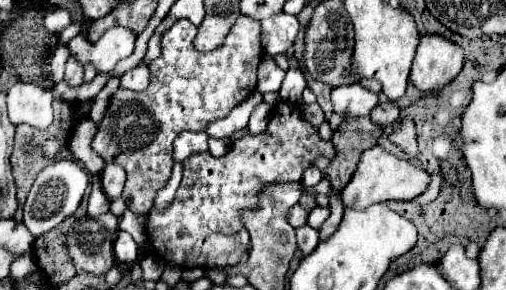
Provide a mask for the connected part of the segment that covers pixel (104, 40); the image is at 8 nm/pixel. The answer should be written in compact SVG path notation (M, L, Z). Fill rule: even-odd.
M124 27L108 29L96 43L88 43L83 33L76 35L70 43L70 57L74 57L82 67L92 65L96 73L110 73L120 59L132 55L136 35Z

